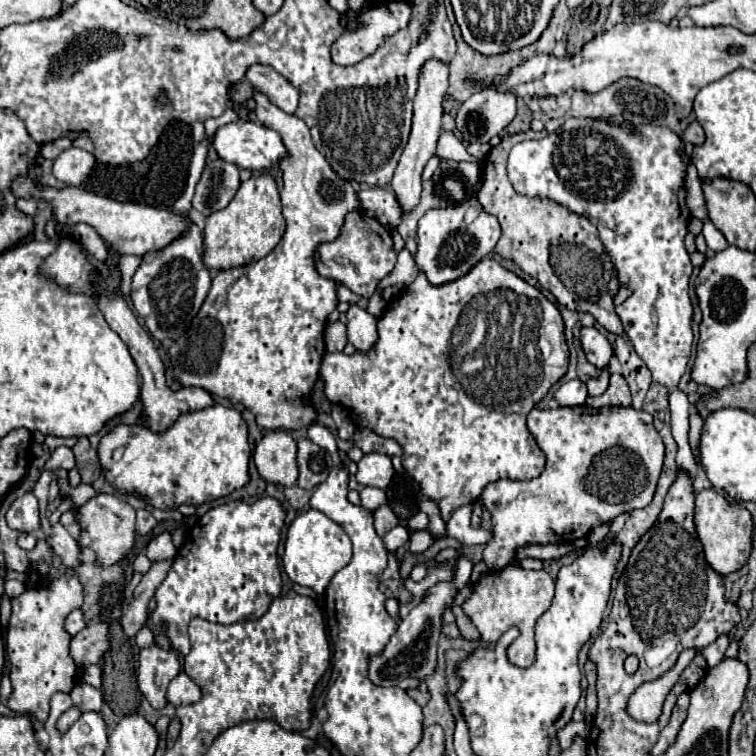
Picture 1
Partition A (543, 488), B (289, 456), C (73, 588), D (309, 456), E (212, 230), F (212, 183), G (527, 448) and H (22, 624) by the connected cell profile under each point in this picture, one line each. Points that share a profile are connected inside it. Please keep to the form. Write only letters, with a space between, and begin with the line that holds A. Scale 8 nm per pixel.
A
B
C H
D
E
F
G

